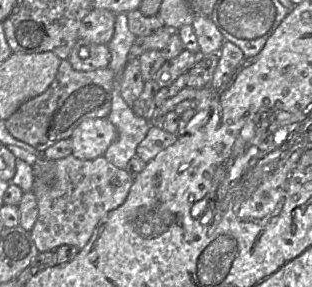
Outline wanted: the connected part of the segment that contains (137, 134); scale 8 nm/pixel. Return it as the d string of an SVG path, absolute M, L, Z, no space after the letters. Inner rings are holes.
M118 85L107 119L116 126L118 137L103 157L117 168L125 169L129 160L136 155L136 148L146 137L151 124L133 112L121 97Z

